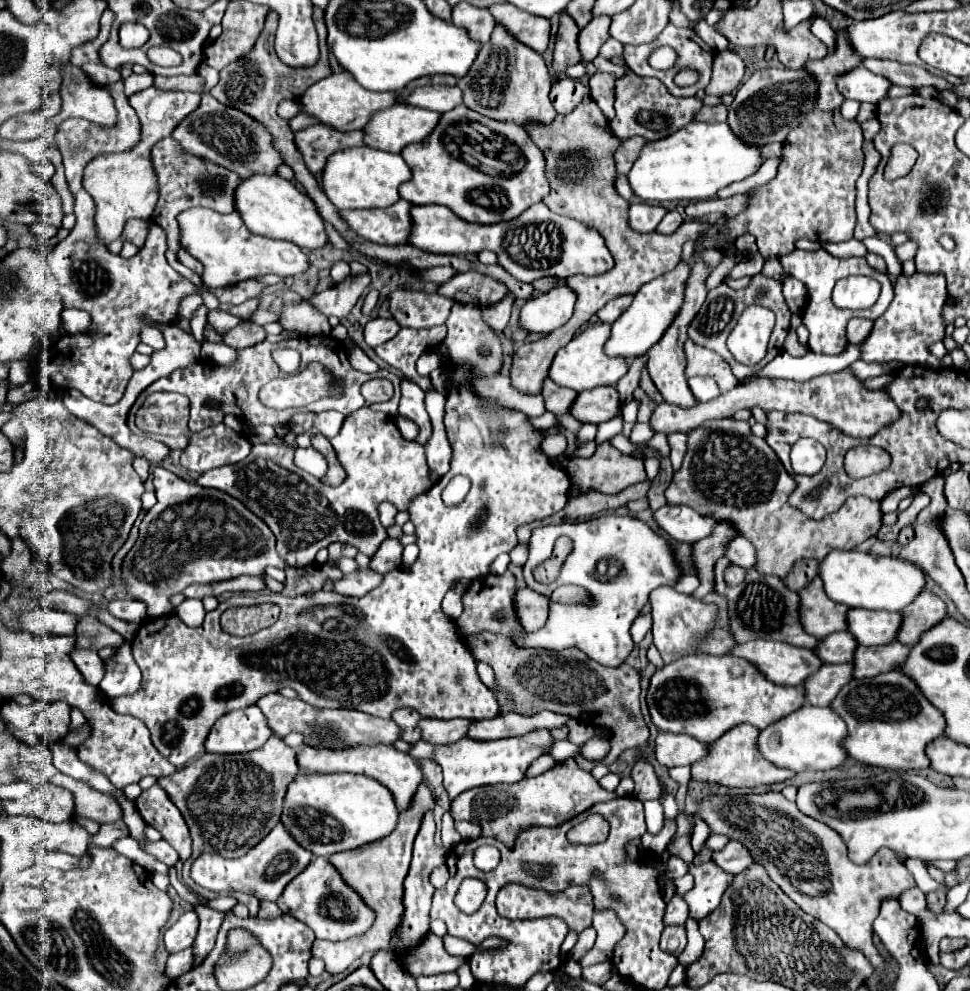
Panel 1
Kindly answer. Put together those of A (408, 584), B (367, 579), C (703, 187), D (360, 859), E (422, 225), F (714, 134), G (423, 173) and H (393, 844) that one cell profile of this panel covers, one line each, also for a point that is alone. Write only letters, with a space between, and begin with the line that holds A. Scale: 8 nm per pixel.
A
B
C F
D H
E
G

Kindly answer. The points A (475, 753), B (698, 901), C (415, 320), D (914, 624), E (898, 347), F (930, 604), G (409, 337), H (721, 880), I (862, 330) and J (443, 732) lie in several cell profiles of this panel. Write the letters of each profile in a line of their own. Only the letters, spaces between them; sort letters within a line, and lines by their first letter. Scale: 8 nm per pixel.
A
B H
C
D F
E
G
I
J

